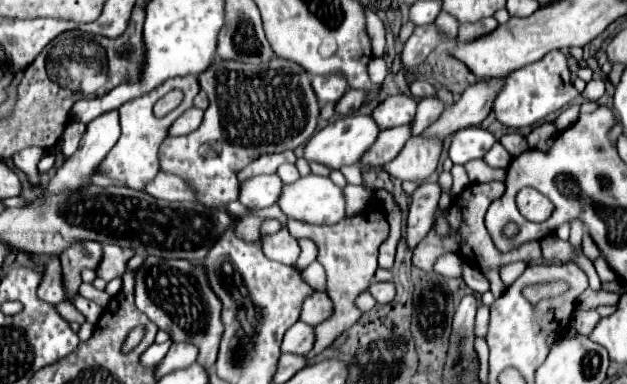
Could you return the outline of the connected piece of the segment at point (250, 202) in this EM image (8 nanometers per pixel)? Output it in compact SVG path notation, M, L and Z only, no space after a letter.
M277 174L271 176L255 176L253 180L247 180L241 184L239 202L247 208L267 208L271 204L277 204L283 190L283 180Z

